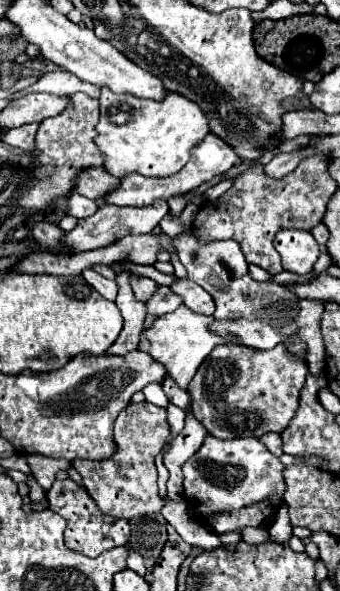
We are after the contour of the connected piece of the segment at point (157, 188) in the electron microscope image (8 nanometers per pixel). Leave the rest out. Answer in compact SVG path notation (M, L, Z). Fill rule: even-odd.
M207 135L201 143L197 143L193 149L191 149L191 159L187 161L187 165L169 175L169 177L143 177L143 175L129 175L129 177L123 177L121 179L121 187L117 191L113 191L113 195L105 197L107 203L115 203L115 205L131 205L131 207L143 207L143 205L151 205L155 201L169 201L171 197L177 197L181 193L187 193L203 183L209 183L213 177L219 177L223 173L227 173L235 163L243 161L239 157L239 153L227 145L223 139L219 139L217 135Z

